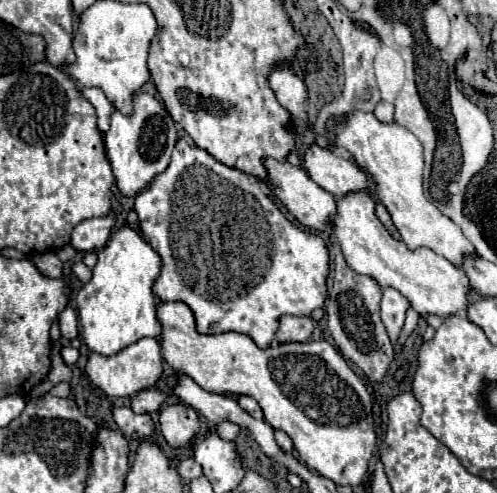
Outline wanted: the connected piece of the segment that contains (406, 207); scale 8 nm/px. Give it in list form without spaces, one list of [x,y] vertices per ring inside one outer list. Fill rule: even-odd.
[[[359,111],[351,113],[345,123],[333,121],[331,125],[337,133],[337,145],[345,147],[353,155],[357,165],[365,169],[377,183],[377,197],[391,213],[391,219],[409,249],[429,247],[457,265],[457,269],[463,269],[465,259],[477,257],[471,241],[461,233],[461,229],[425,197],[421,183],[423,147],[411,131],[399,127],[397,123],[381,123],[373,113]]]

